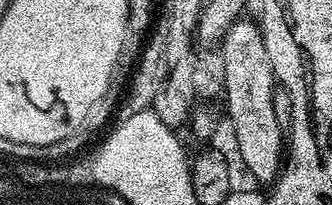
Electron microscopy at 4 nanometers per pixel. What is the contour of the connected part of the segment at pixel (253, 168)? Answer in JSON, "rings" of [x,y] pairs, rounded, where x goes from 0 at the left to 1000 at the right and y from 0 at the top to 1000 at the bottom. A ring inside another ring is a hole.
{"rings":[[[768,98],[711,102],[657,224],[663,317],[675,332],[675,493],[687,507],[687,590],[699,605],[699,668],[711,683],[711,746],[735,824],[771,883],[828,888],[861,746],[861,649],[843,634],[843,571],[831,556],[837,400],[801,268],[801,210]]]}

